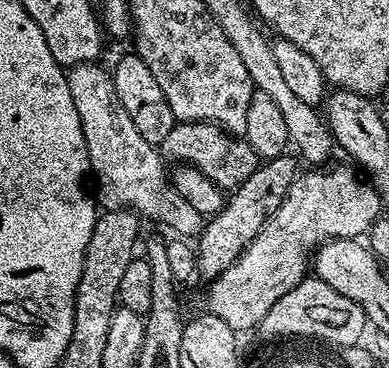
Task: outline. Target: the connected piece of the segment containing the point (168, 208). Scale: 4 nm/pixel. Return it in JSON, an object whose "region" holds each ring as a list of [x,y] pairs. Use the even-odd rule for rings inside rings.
{"region":[[[101,62],[81,63],[66,71],[68,89],[72,93],[72,102],[76,104],[76,113],[80,113],[80,129],[84,129],[84,145],[88,149],[90,162],[89,174],[94,175],[94,183],[98,186],[96,203],[102,211],[133,211],[143,220],[151,219],[154,223],[163,223],[175,236],[193,240],[202,234],[204,216],[196,213],[180,193],[176,193],[173,185],[167,182],[168,175],[162,172],[163,156],[155,144],[144,141],[140,133],[136,133],[136,125],[128,118],[124,105],[120,105],[120,97],[116,97],[114,76],[109,70],[101,67]]]}

